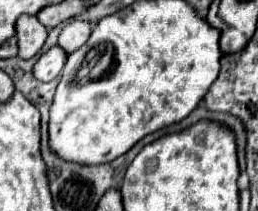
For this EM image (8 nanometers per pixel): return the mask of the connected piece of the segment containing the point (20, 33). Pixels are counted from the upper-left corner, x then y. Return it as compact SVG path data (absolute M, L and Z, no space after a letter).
M21 16L17 20L17 40L19 40L19 56L31 58L35 56L47 40L47 28L37 20L37 16Z

